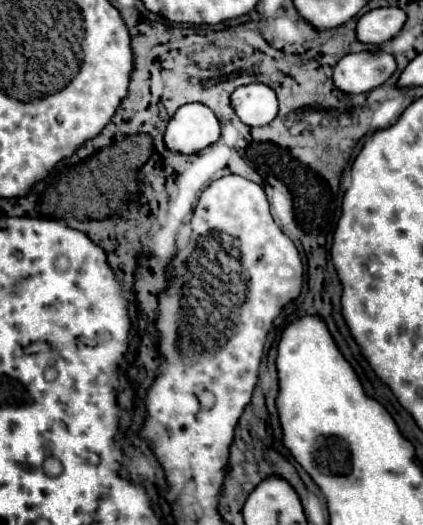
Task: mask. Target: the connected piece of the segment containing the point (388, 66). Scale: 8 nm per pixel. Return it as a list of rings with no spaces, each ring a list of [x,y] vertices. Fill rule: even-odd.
[[[353,52],[343,56],[333,68],[335,86],[349,94],[379,88],[395,72],[397,62],[389,52]]]

